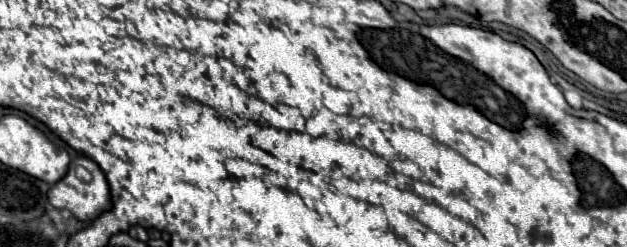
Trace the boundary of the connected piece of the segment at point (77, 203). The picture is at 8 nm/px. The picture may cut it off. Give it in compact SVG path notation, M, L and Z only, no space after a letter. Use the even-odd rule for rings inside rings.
M77 156L71 160L67 174L51 186L47 192L49 204L55 208L67 208L79 220L93 220L101 212L109 210L109 184L101 168L87 156ZM81 166L89 170L91 180L83 182L75 176L75 168Z

